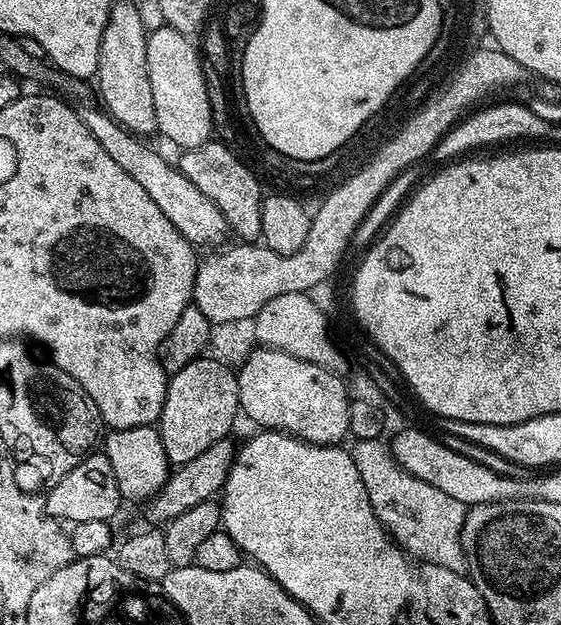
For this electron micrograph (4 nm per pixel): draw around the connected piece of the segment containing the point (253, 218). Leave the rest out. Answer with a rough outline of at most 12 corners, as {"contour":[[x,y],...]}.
{"contour":[[229,144],[187,148],[176,166],[239,241],[262,234],[264,191]]}

